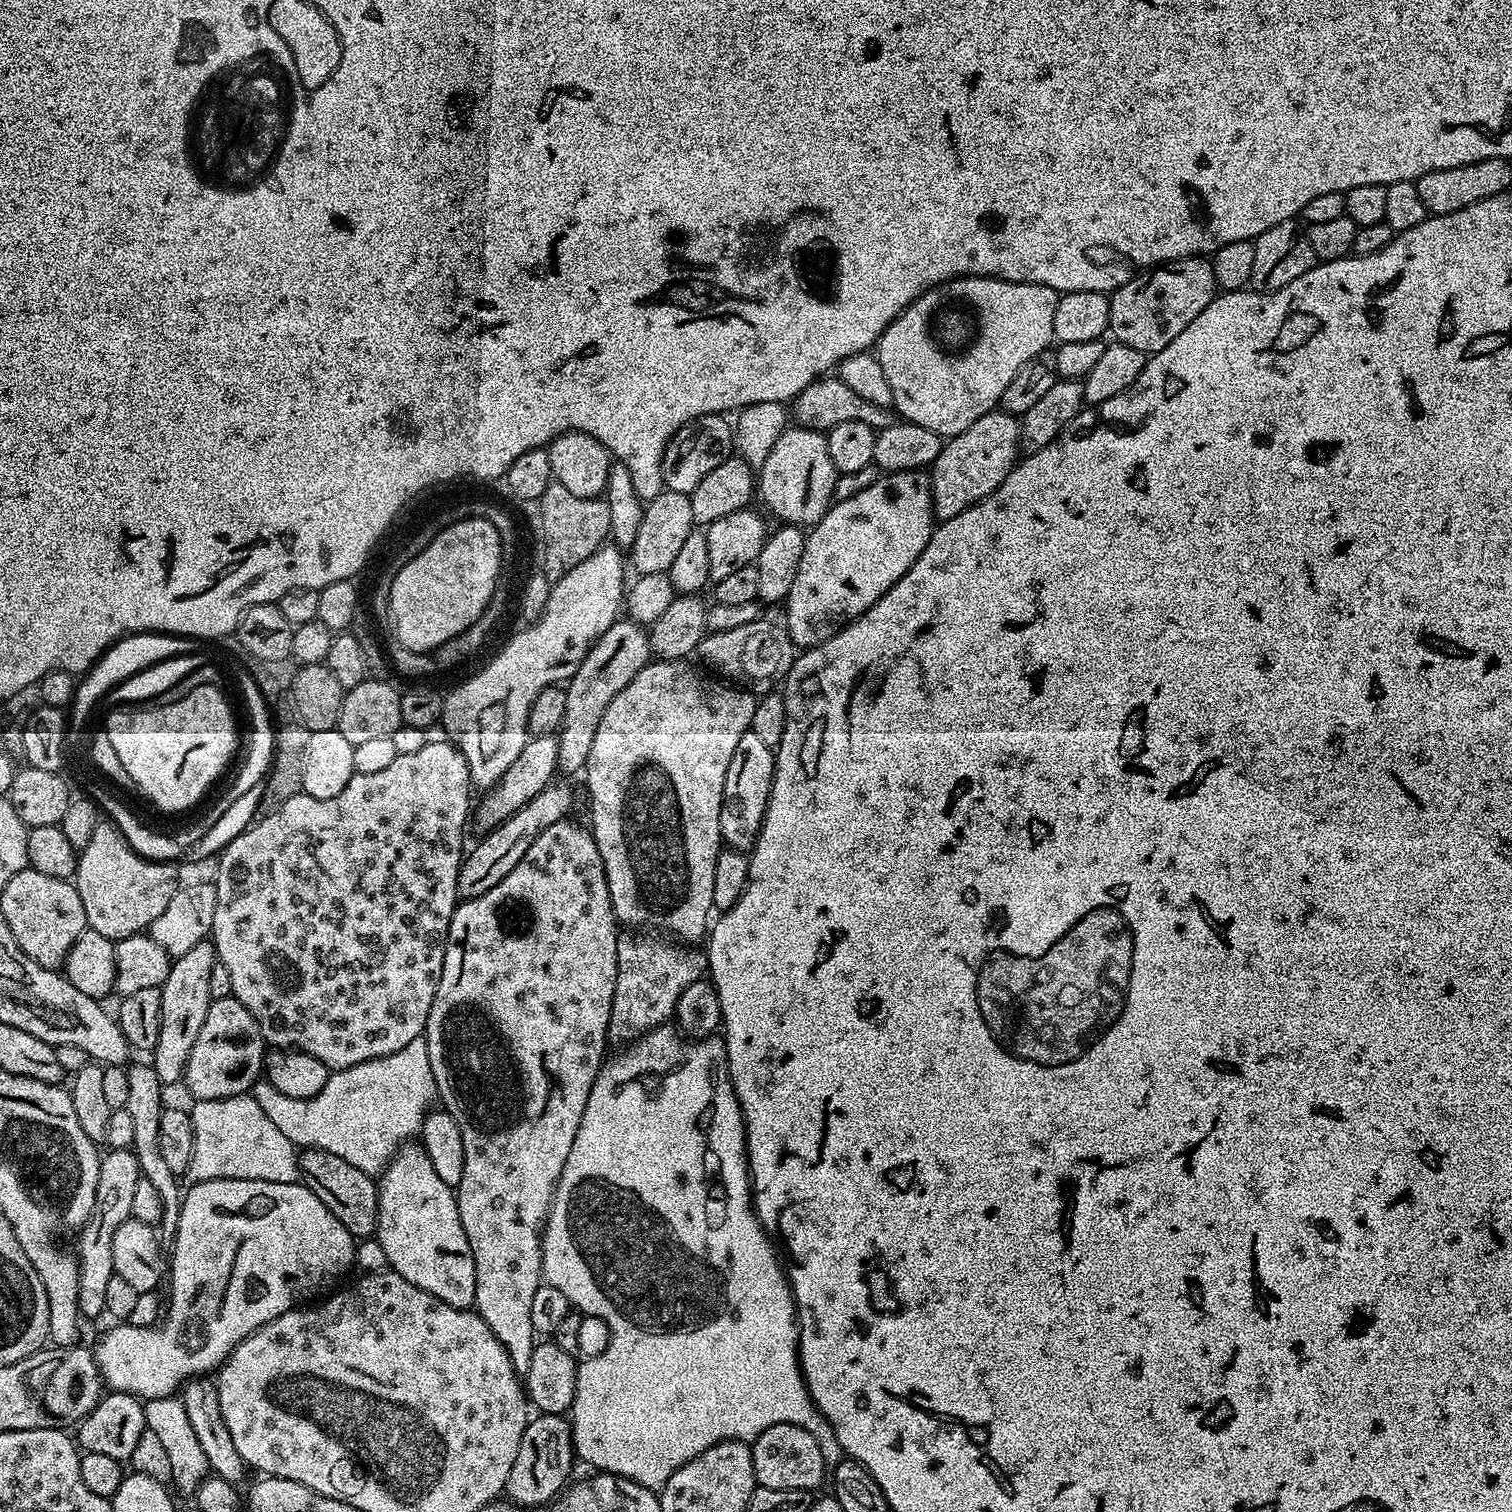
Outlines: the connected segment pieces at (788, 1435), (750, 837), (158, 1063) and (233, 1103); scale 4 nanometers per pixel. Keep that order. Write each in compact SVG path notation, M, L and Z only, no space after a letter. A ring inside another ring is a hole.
M779 1424L762 1430L750 1444L757 1485L770 1490L816 1490L826 1480L820 1441L797 1424ZM825 1471L825 1472L824 1472Z
M750 730L742 734L738 750L734 750L734 758L730 758L730 766L726 770L720 807L720 839L729 849L751 853L762 830L775 769L776 753L773 748L764 745Z
M211 939L198 942L198 946L173 959L168 981L159 987L162 994L162 1026L158 1030L156 1047L150 1053L150 1066L158 1074L161 1085L179 1085L184 1079L190 1050L194 1050L194 1042L202 1031L202 1022L206 1022L206 1010L212 1005L210 974L217 962L216 947Z
M255 1095L197 1100L191 1105L194 1126L194 1154L186 1173L189 1185L207 1180L257 1180L286 1182L300 1180L300 1161L296 1145L266 1118Z

